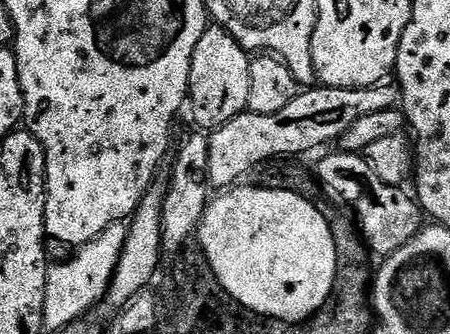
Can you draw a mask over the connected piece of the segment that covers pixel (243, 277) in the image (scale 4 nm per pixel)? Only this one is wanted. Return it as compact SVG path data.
M239 185L237 188L227 189L225 192L213 199L210 205L206 207L206 215L202 218L202 222L198 225L198 233L196 242L202 245L204 261L206 265L212 268L215 279L222 285L223 291L232 295L236 300L240 300L240 304L244 304L244 308L248 308L257 314L264 316L272 316L278 314L278 318L302 318L302 314L310 314L310 310L314 310L314 306L319 306L325 302L329 302L338 282L338 257L336 256L336 244L334 243L334 232L332 229L331 219L326 219L312 203L309 197L301 194L295 194L293 190L267 190L265 188L255 188L253 185Z

